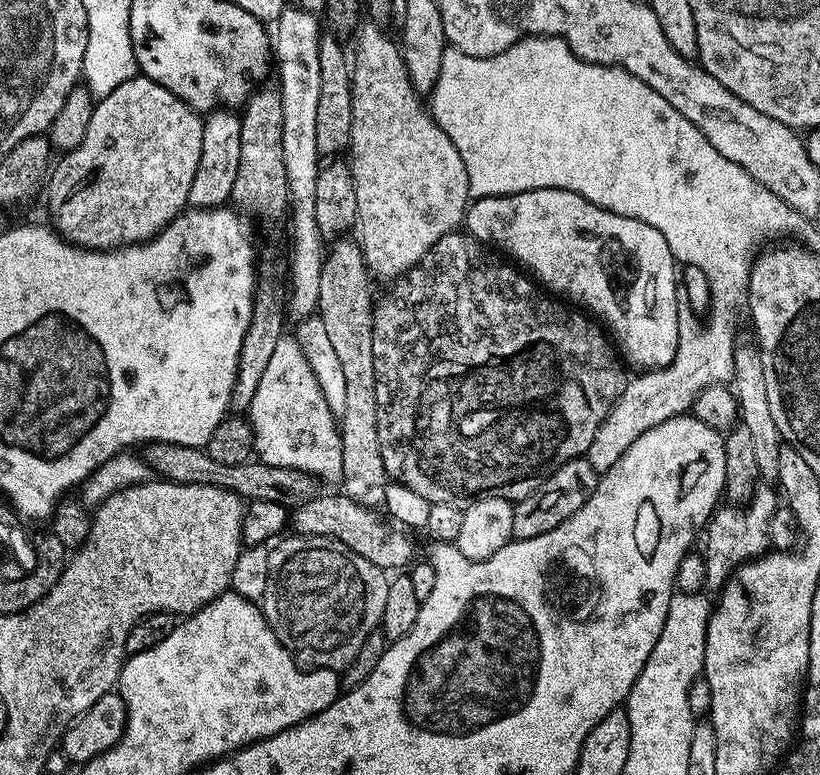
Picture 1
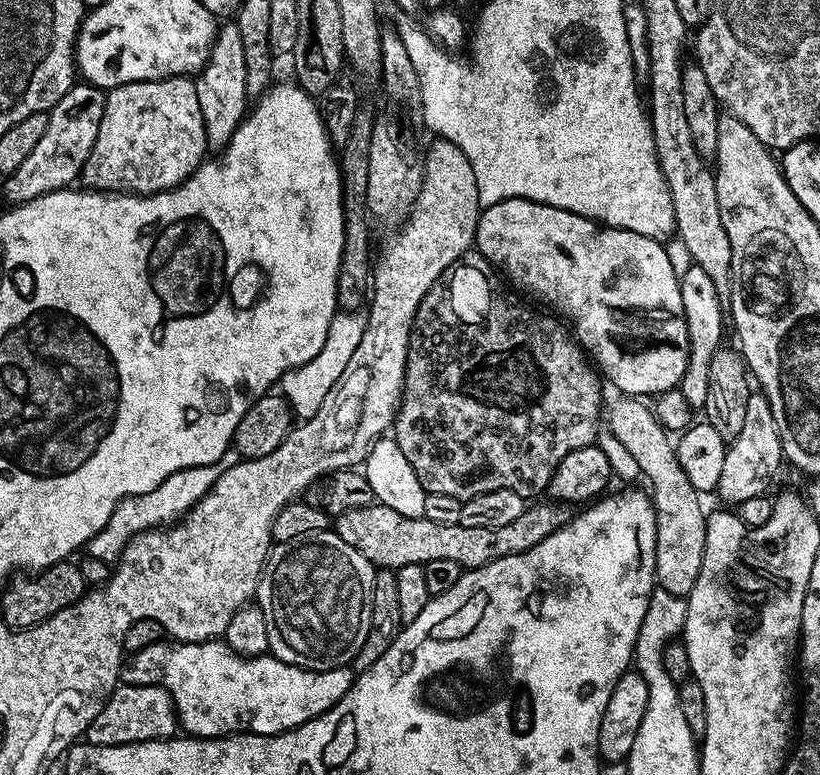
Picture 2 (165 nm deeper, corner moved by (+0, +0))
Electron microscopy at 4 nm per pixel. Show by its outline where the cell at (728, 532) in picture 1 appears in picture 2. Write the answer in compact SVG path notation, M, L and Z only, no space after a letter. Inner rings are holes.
M753 391L746 402L746 423L738 433L738 438L727 445L718 492L733 502L763 496L769 491L767 488L771 486L772 479L779 474L780 464L784 463L784 451L778 434L778 422L774 422L774 410L763 391Z

